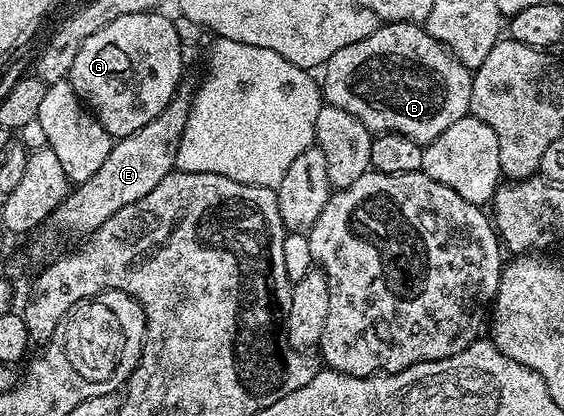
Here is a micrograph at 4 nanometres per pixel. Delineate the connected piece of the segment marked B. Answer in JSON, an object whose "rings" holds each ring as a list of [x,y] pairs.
{"rings":[[[413,21],[379,24],[372,35],[340,47],[321,73],[325,104],[356,115],[374,135],[399,133],[428,143],[444,135],[456,119],[470,113],[474,82],[471,70],[465,69],[421,24]]]}

